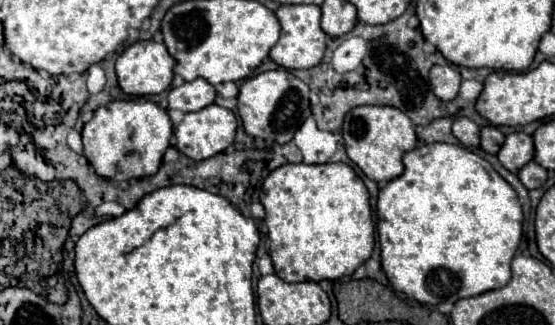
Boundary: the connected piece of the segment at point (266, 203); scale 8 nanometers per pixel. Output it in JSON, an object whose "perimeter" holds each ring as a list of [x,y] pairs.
{"perimeter":[[[343,162],[283,164],[265,178],[259,198],[269,228],[269,254],[281,280],[337,280],[351,276],[369,260],[375,246],[369,192],[351,166]]]}

